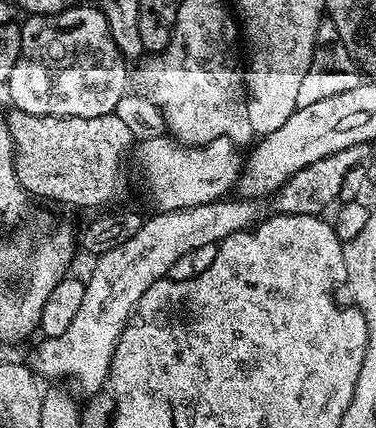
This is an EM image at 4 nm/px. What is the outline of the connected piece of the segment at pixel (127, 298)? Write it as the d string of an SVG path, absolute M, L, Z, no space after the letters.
M225 197L190 209L160 211L152 216L149 214L142 229L138 229L138 233L134 233L130 241L118 245L118 249L110 249L110 253L99 256L93 262L96 264L92 267L92 276L87 276L85 297L81 309L75 314L73 324L61 336L40 339L41 343L37 345L32 359L30 358L32 370L44 381L77 379L84 386L85 396L104 389L116 343L135 313L142 293L146 293L146 289L150 289L154 281L165 278L170 265L174 265L174 261L182 257L182 253L190 253L190 249L199 249L200 246L211 243L219 245L235 231L249 230L265 214L262 204L264 203L259 198Z

